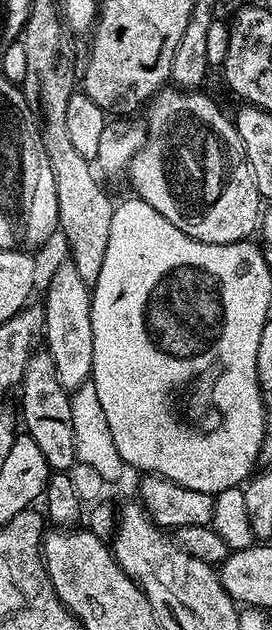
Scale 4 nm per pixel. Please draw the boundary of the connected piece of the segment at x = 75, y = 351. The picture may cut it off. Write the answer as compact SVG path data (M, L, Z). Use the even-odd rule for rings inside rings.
M64 259L64 262L53 271L52 278L48 281L48 290L45 291L44 298L42 298L42 304L44 307L44 332L42 337L45 342L48 340L46 350L50 355L50 359L54 359L54 371L58 371L58 383L62 383L62 387L66 390L75 391L88 383L92 375L92 364L94 363L94 327L92 326L92 290L86 283L82 283L82 279L78 279L78 271L73 267L71 260Z

